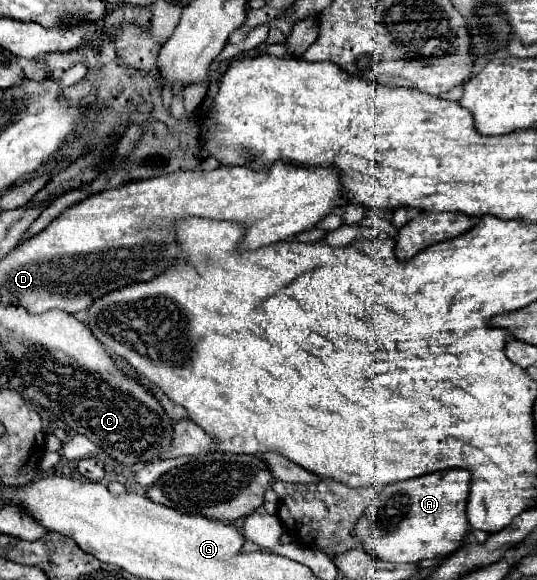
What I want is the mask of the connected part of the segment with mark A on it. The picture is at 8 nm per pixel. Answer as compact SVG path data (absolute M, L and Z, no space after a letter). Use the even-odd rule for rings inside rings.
M453 468L389 484L377 498L379 506L369 506L361 522L357 522L357 536L375 558L387 562L421 562L425 558L447 556L457 550L469 532L465 514L469 488L471 472Z

